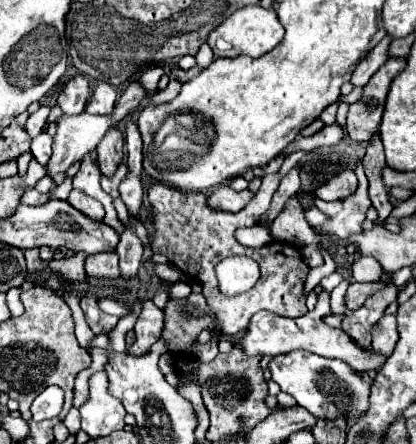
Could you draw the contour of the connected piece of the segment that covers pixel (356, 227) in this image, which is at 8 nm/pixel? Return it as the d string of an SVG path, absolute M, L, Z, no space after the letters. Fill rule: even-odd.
M357 158L355 174L358 177L358 190L336 202L324 202L320 198L314 198L314 206L328 216L328 222L320 226L312 226L316 234L330 234L332 238L348 238L350 234L362 232L362 222L366 218L366 212L370 208L370 198L368 196L368 180L361 159Z

